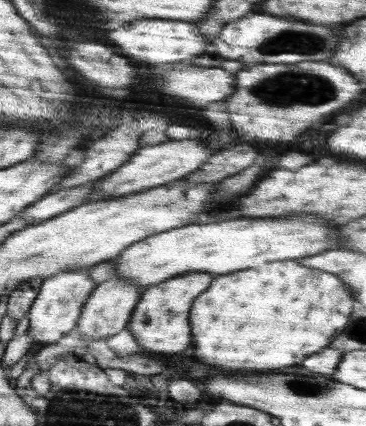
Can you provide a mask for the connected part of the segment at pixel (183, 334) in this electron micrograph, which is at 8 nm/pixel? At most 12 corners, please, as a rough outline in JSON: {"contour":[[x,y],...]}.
{"contour":[[187,272],[144,292],[130,324],[145,351],[191,343],[191,305],[213,283]]}

